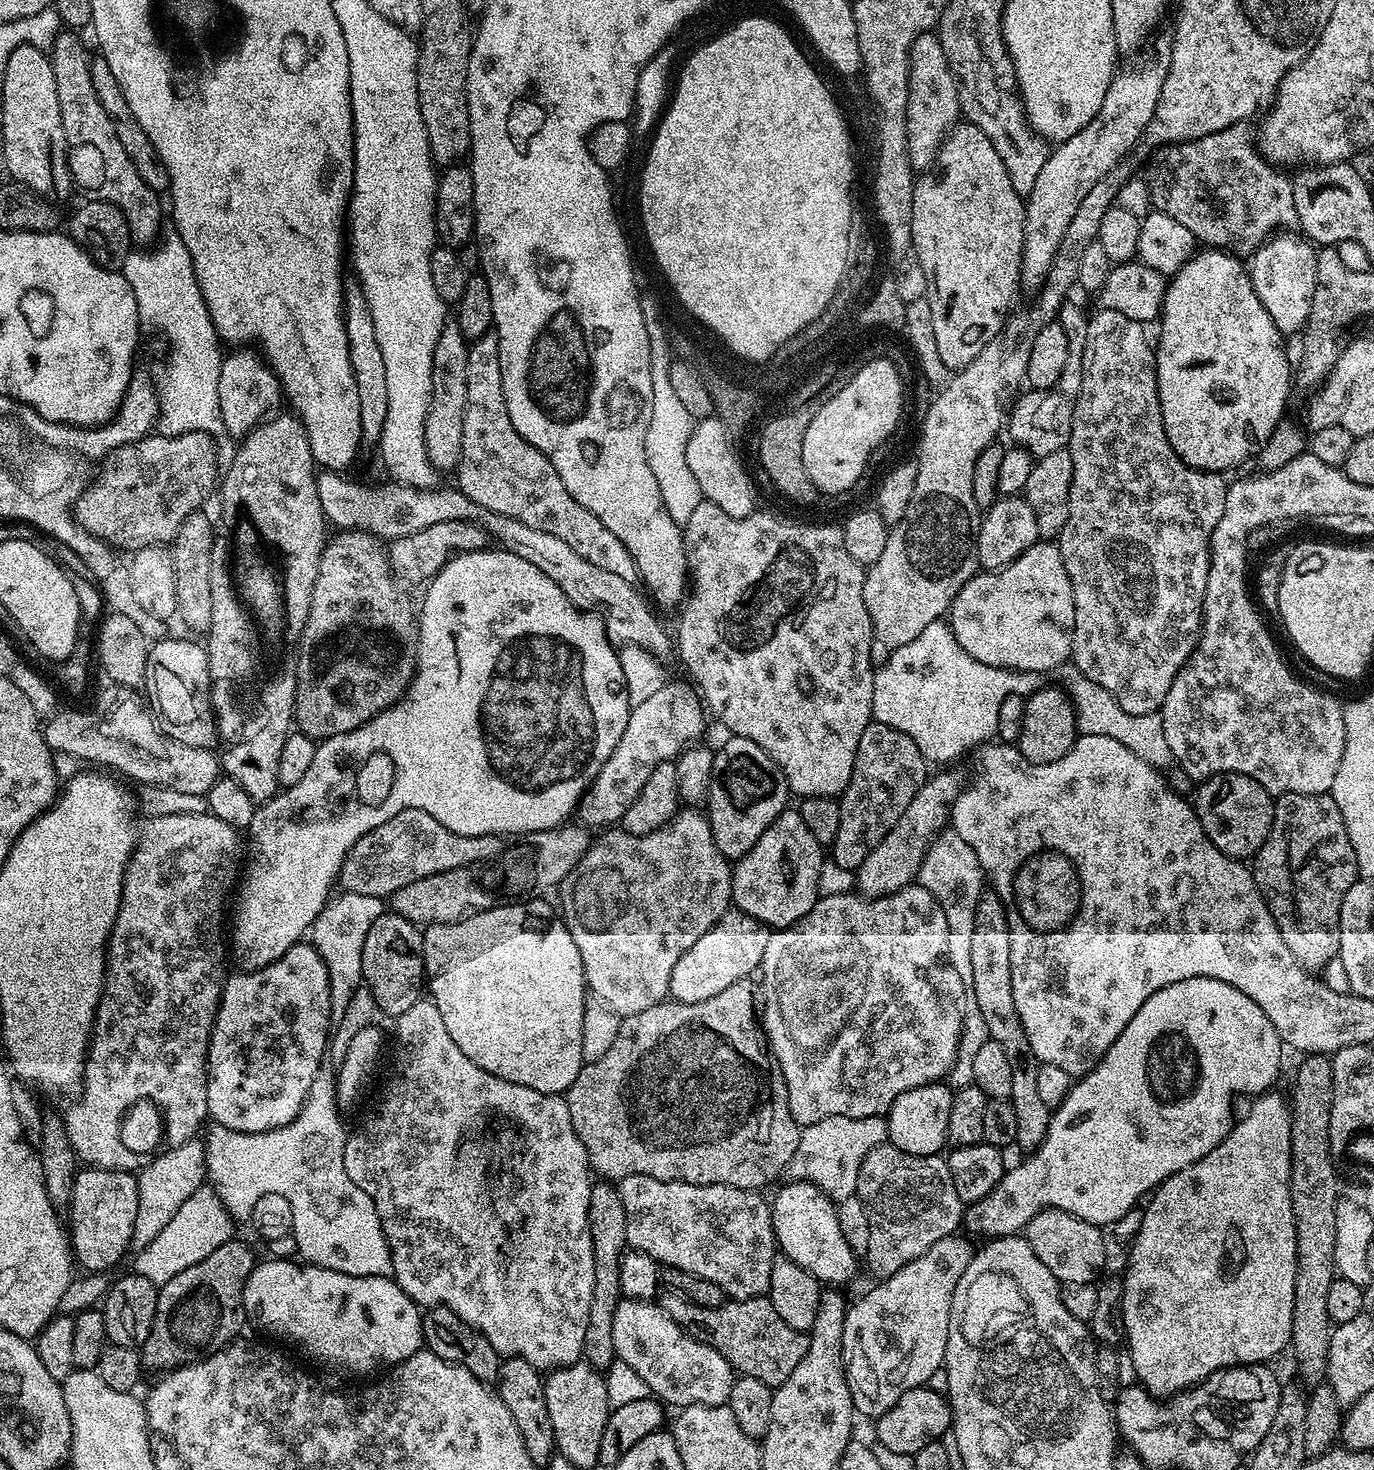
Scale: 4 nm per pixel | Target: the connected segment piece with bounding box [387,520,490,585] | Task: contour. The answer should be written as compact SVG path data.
M469 520L434 522L434 526L418 530L418 534L406 534L406 538L391 541L387 545L388 561L392 567L392 575L397 580L405 585L423 585L433 576L437 576L445 562L453 556L462 552L483 552L489 544L490 537L486 529Z

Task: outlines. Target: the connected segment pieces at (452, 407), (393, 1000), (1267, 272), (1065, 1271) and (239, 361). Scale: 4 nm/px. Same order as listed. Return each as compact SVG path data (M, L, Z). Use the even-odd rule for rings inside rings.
M454 322L445 323L442 334L438 338L438 346L434 346L434 370L432 371L432 389L430 390L430 406L426 410L426 434L424 435L424 452L430 462L438 470L455 469L458 458L462 454L462 421L466 419L466 358L469 341L460 333Z
M391 910L374 918L362 948L362 980L374 994L377 1009L389 1018L406 1014L422 998L426 988L423 950L424 933L417 925Z
M1276 234L1251 253L1250 275L1258 302L1266 306L1266 314L1274 318L1274 326L1285 334L1299 333L1308 322L1316 285L1316 252L1300 234Z
M1044 1208L1027 1224L1024 1237L1035 1255L1061 1285L1093 1283L1106 1264L1106 1242L1099 1225L1057 1208Z
M232 350L220 362L218 374L218 398L222 410L222 422L228 435L243 438L269 419L272 407L282 400L282 385L272 365L263 355L252 350ZM254 352L254 353L252 353ZM256 355L256 356L255 356ZM269 411L269 412L268 412Z

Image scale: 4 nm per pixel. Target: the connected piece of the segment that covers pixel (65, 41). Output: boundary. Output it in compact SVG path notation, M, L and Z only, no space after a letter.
M61 31L50 49L52 69L56 75L56 85L58 86L58 106L62 110L64 142L68 153L68 173L72 176L73 185L85 192L85 197L106 200L109 204L118 206L118 210L122 210L132 235L133 245L155 245L162 232L160 219L163 216L165 219L166 216L165 209L164 212L160 209L161 197L154 190L150 190L150 186L146 186L146 182L142 182L142 178L138 178L138 170L126 154L126 150L116 133L114 122L108 117L106 110L102 110L102 104L98 102L92 81L93 57L88 56L87 46L76 36L79 35L75 31Z

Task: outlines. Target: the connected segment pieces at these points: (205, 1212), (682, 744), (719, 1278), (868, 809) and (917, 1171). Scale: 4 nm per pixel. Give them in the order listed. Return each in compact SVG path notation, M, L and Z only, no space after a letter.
M201 1186L194 1190L190 1198L179 1206L165 1227L158 1233L158 1238L144 1249L135 1253L135 1275L150 1278L158 1286L170 1282L174 1274L182 1274L186 1266L194 1266L194 1262L202 1262L209 1254L214 1254L218 1246L233 1239L234 1221L231 1214L222 1206L218 1194L210 1186Z
M666 682L662 686L662 690L655 692L651 698L646 698L646 702L631 705L626 730L622 730L622 738L618 738L618 746L614 750L614 754L610 754L610 758L606 758L602 770L592 779L592 784L587 792L580 797L578 805L578 817L580 816L580 818L578 820L581 825L592 830L595 828L600 828L596 830L604 830L609 826L619 825L626 810L630 810L634 798L638 798L638 794L642 794L642 786L646 786L646 778L650 778L654 766L667 760L675 761L684 749L692 747L703 737L700 735L704 732L705 705L697 693L687 683L685 684Z
M630 1174L630 1178L622 1178L618 1181L622 1204L626 1206L626 1238L628 1248L637 1252L645 1252L649 1258L664 1268L677 1268L686 1270L686 1274L694 1274L698 1278L706 1278L706 1282L714 1282L722 1286L725 1297L733 1300L745 1300L755 1296L763 1296L770 1286L770 1272L778 1255L776 1235L772 1225L772 1210L767 1199L763 1200L759 1191L751 1188L735 1188L725 1184L687 1184L677 1180L659 1180L650 1178L646 1174Z
M871 723L862 730L854 758L854 770L843 796L839 797L842 823L838 838L830 846L830 860L844 872L855 873L870 858L870 850L890 834L894 822L906 814L906 806L918 794L930 775L924 752L914 746L914 738L885 724Z
M943 1155L919 1156L916 1160L908 1158L908 1164L902 1160L896 1160L892 1164L894 1168L890 1168L892 1172L890 1176L894 1176L892 1178L894 1184L900 1184L900 1186L888 1184L882 1190L876 1188L874 1192L870 1192L872 1213L868 1216L870 1218L870 1246L866 1263L876 1278L883 1278L902 1270L906 1262L914 1262L914 1258L926 1254L926 1250L930 1250L934 1242L953 1235L961 1227L966 1211L964 1201L958 1198L958 1190L954 1190L954 1178L950 1178L950 1166Z

